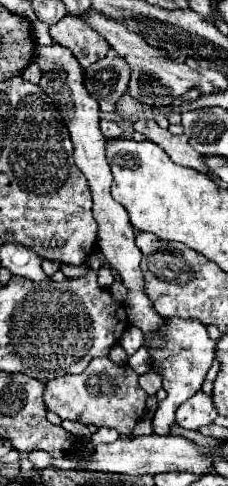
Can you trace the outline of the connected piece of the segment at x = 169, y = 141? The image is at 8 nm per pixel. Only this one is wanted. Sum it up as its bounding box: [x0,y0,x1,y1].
[134,116,208,174]

